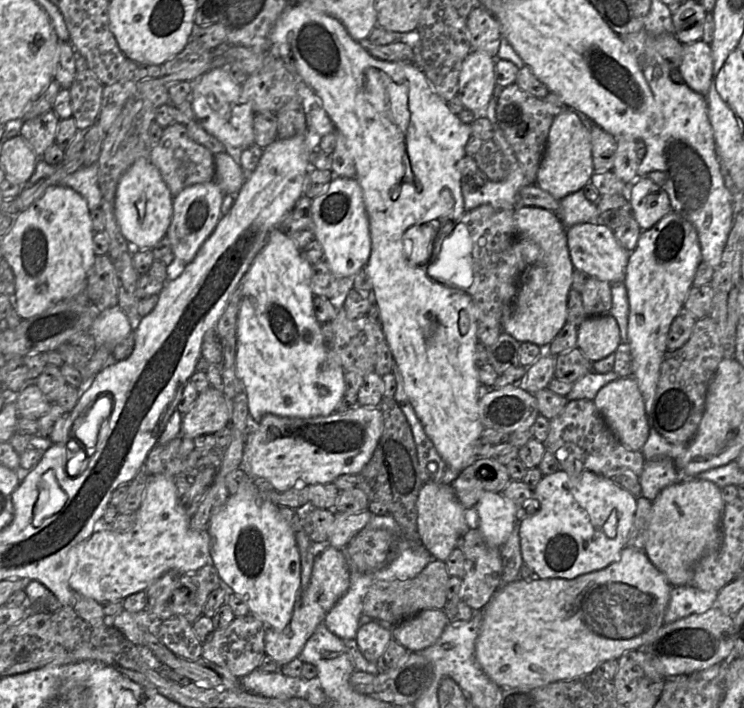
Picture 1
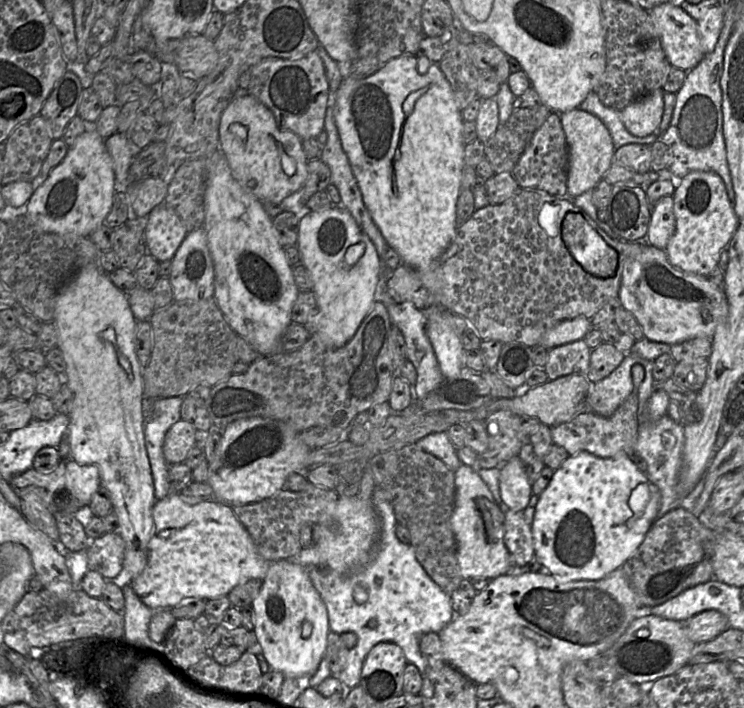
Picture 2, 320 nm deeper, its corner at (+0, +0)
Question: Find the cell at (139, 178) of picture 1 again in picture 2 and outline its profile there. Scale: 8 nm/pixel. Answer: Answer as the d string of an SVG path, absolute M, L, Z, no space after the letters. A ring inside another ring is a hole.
M166 203L156 206L146 217L144 238L147 253L158 262L171 261L187 234L178 214Z

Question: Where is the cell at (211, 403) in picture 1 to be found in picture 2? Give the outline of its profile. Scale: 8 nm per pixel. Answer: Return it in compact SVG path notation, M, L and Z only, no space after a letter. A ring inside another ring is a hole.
M179 420L167 431L163 454L168 465L184 463L189 451L195 446L196 429L184 420Z

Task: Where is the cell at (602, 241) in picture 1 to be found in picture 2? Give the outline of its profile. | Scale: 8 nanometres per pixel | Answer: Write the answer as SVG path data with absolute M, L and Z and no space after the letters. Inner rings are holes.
M652 245L645 247L624 267L618 298L641 325L645 338L669 345L697 337L712 339L716 327L728 314L722 286L710 282L706 276L673 266L665 250Z

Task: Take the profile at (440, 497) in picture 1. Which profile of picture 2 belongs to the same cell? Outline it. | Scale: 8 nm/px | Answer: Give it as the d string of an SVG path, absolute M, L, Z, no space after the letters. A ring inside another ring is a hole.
M462 464L455 472L455 506L451 527L456 539L456 558L463 579L483 577L492 580L513 571L504 544L504 508L498 506L492 493L474 468Z

